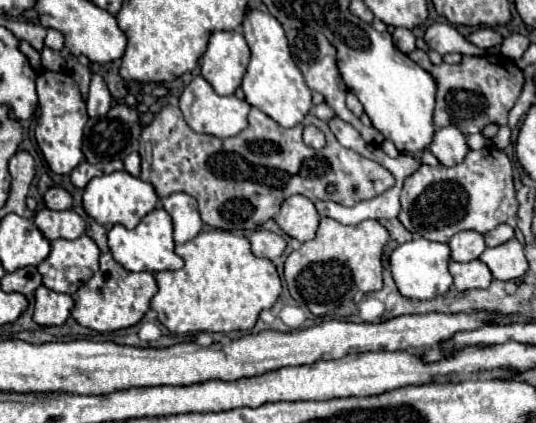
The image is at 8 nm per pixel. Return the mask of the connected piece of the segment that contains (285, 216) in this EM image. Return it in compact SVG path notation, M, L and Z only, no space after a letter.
M296 194L282 202L282 208L274 220L282 228L282 232L286 232L290 238L306 242L314 238L320 216L306 196Z

